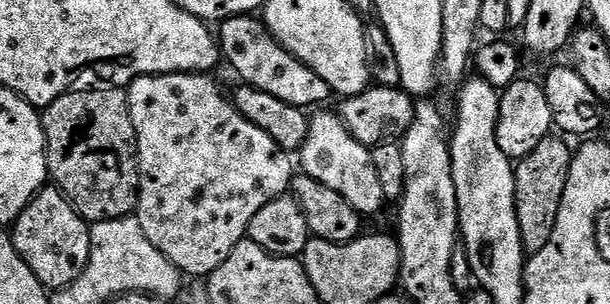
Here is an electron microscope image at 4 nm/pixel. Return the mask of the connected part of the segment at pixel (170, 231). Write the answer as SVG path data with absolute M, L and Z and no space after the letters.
M169 72L163 76L141 76L133 80L126 88L126 97L130 103L130 117L132 126L136 130L136 142L138 143L136 218L140 222L148 242L152 242L152 246L156 246L156 250L160 250L160 254L167 256L177 266L179 272L187 277L198 276L194 278L209 278L226 261L234 247L247 239L252 218L256 218L257 212L277 196L287 195L291 191L292 181L296 175L295 161L294 164L290 161L293 160L291 153L285 152L279 144L272 142L272 138L268 138L268 134L264 134L264 130L260 130L260 126L248 122L248 118L244 118L244 114L240 114L240 110L236 110L233 99L227 93L226 96L222 93L221 86L213 80L214 78L213 75L201 72Z

